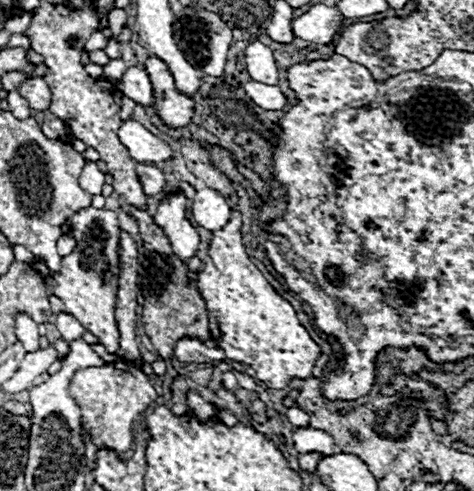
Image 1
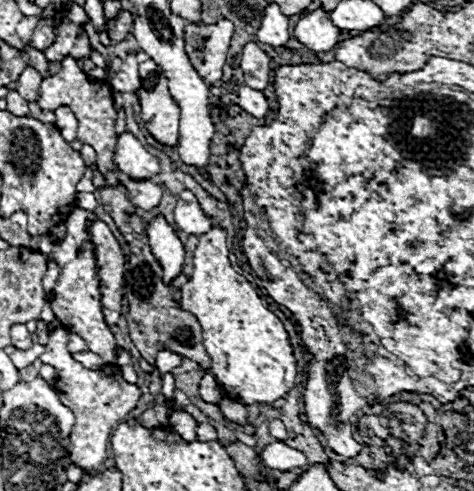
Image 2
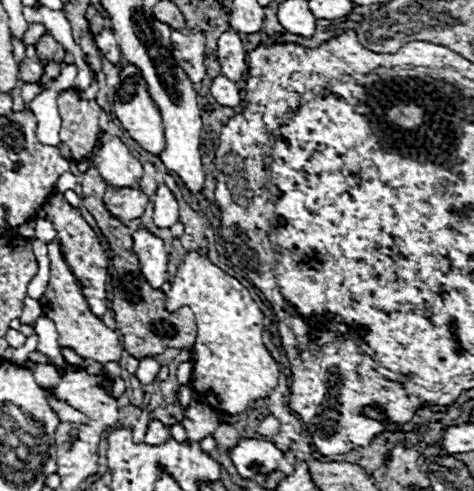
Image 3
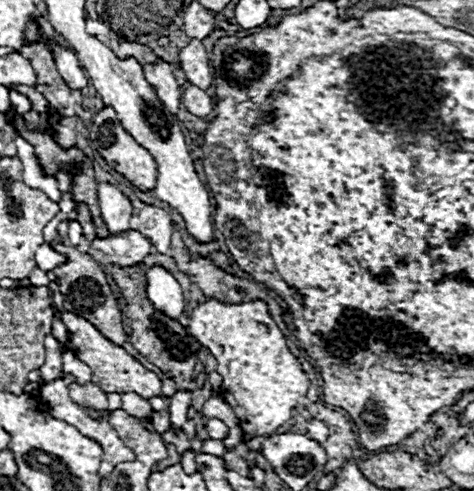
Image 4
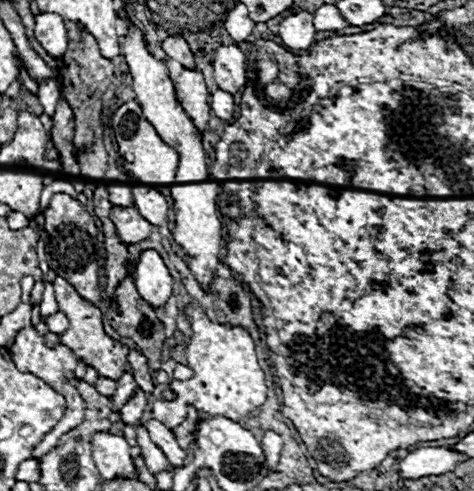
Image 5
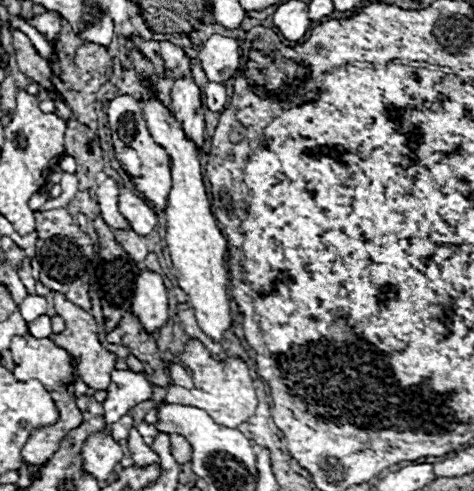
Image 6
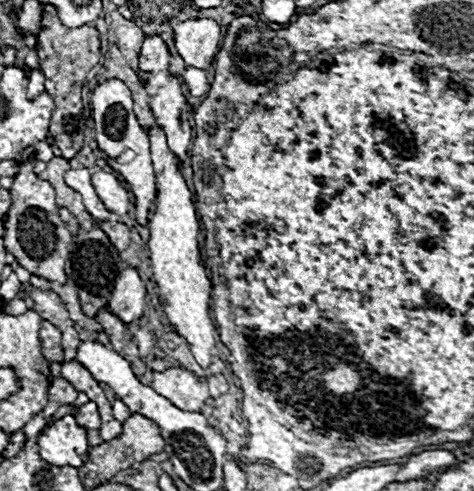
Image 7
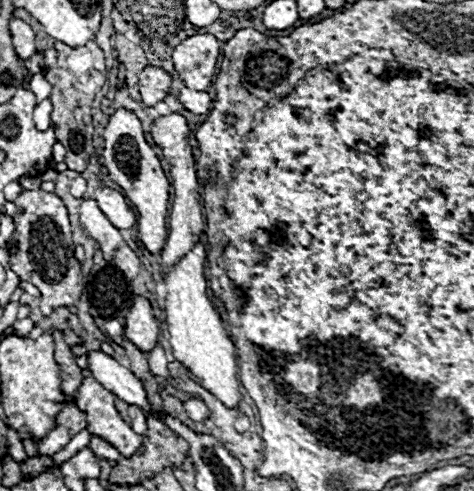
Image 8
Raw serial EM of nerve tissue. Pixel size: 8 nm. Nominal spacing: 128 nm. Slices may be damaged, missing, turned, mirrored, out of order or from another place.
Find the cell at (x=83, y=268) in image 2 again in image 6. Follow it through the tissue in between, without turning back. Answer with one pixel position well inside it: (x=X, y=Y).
(x=94, y=364)

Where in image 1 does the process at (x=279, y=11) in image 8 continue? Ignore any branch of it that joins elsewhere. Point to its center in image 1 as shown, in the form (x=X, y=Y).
(x=322, y=23)

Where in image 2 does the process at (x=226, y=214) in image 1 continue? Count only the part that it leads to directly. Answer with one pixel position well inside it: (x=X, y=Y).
(x=189, y=215)

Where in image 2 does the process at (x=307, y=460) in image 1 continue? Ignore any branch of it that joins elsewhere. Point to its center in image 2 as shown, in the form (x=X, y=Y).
(x=285, y=481)

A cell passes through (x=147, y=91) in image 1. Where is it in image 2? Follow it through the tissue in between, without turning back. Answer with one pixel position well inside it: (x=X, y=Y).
(x=128, y=80)

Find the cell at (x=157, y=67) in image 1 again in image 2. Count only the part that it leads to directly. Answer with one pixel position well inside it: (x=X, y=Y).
(x=161, y=115)

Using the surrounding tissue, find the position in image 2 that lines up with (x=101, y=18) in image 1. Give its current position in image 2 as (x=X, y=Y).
(x=106, y=16)

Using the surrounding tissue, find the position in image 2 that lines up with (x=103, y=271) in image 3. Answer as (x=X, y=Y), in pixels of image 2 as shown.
(x=113, y=276)

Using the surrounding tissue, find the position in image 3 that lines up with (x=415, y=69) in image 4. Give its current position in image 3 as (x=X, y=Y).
(x=436, y=101)

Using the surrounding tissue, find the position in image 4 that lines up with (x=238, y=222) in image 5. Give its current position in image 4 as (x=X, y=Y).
(x=235, y=232)

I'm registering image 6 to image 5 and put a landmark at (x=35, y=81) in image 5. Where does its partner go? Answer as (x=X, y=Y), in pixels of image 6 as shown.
(x=35, y=71)

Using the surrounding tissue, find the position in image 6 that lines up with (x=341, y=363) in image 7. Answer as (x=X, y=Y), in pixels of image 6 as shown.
(x=362, y=373)

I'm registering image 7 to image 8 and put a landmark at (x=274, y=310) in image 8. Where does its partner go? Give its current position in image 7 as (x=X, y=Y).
(x=255, y=296)

